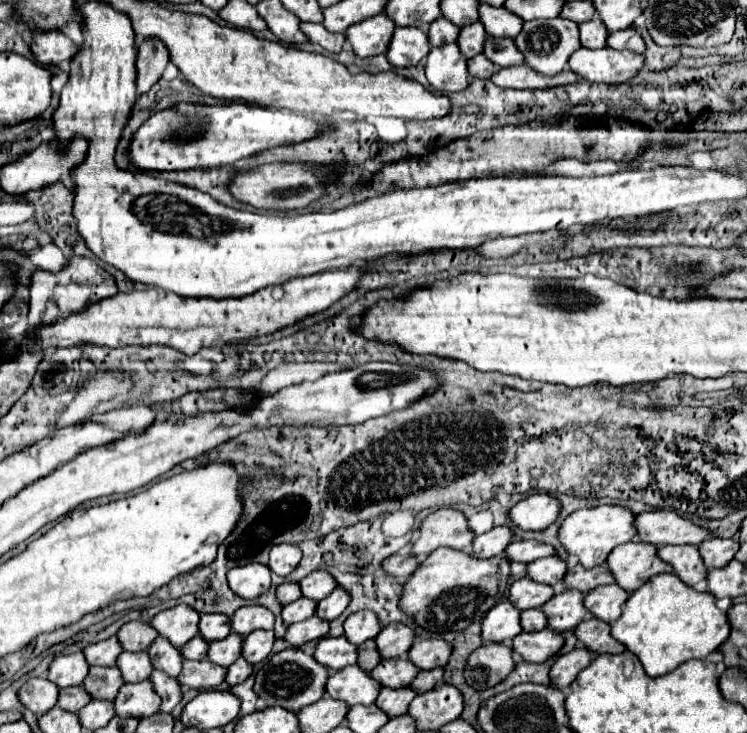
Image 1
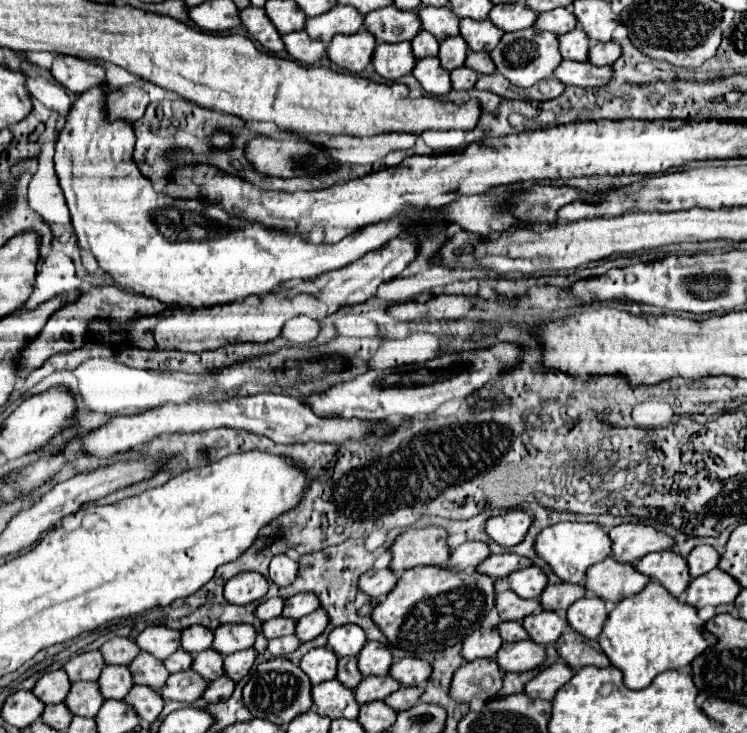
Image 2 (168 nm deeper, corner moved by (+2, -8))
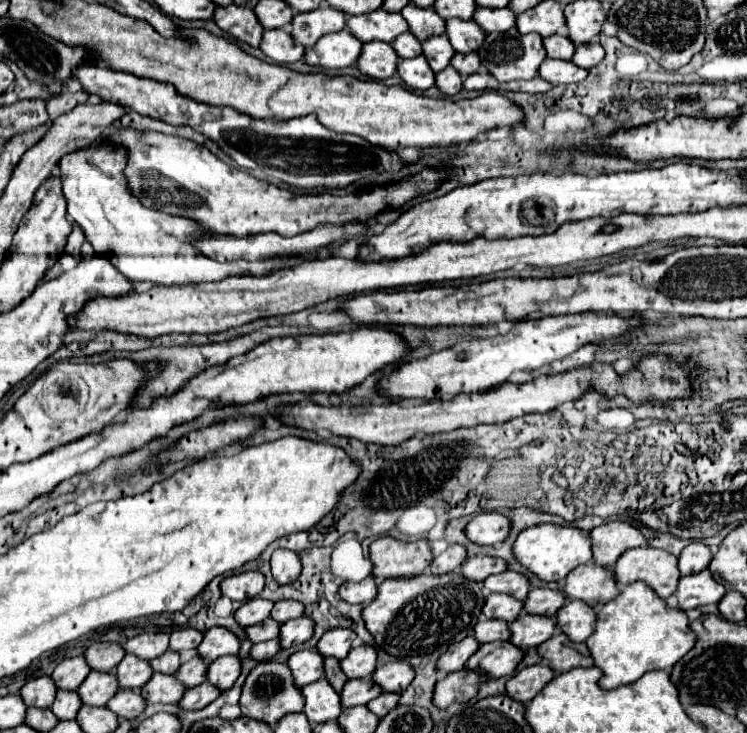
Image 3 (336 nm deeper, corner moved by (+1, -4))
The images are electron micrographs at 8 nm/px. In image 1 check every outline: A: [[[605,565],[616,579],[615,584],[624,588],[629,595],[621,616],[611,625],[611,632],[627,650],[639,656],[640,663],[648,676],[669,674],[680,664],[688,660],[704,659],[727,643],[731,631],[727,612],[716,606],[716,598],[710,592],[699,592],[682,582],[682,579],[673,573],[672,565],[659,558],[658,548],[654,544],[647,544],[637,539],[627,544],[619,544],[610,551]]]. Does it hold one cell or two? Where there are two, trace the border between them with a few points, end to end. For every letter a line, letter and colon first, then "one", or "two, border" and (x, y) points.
A: two, border (672, 573), (658, 573), (628, 594)

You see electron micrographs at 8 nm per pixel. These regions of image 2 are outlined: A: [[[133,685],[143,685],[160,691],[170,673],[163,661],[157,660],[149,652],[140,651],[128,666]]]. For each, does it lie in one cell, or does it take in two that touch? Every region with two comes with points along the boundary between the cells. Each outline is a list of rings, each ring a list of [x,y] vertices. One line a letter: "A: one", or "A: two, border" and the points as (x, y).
A: one

